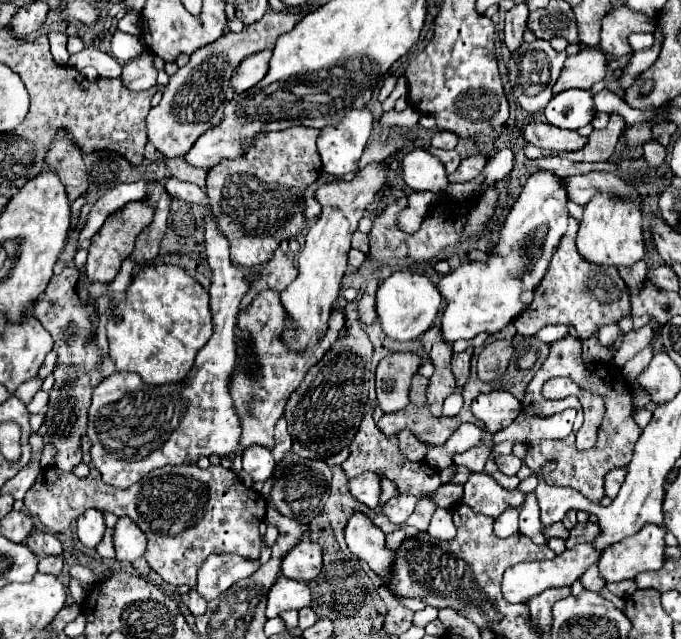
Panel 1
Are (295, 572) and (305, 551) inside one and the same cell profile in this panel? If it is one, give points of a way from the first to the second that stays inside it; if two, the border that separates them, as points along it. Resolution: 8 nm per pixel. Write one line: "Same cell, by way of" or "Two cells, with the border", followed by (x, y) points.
Same cell, by way of (297, 558)

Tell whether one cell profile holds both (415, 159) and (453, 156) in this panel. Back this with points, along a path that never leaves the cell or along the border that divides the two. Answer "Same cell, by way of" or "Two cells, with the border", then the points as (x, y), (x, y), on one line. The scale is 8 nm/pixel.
Two cells, with the border (427, 150), (444, 164), (449, 174)

